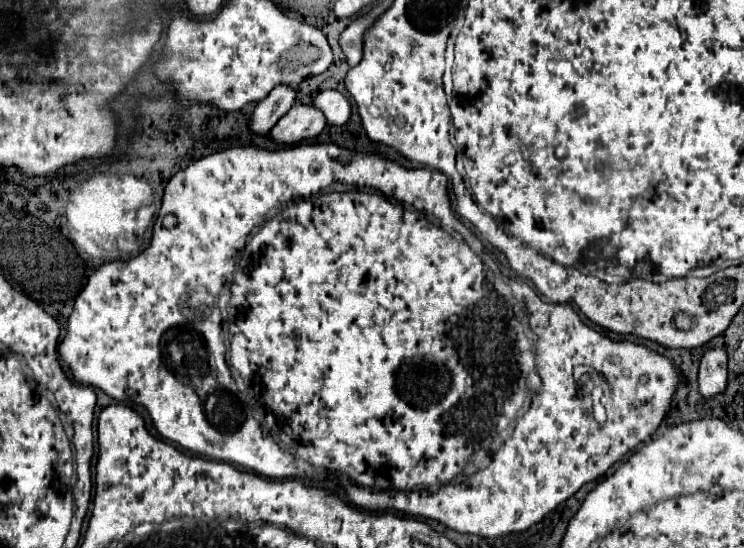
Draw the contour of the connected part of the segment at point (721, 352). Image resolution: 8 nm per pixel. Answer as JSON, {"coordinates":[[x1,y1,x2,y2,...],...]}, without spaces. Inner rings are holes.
{"coordinates":[[714,348,704,354,698,372,698,386,702,396,720,394,726,388,726,364,728,354,724,348]]}

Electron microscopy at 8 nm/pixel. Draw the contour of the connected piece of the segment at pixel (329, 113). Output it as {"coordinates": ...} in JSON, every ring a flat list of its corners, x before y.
{"coordinates":[[324,90,316,96,314,100,314,106,320,108,328,120,328,124,334,124,334,126,342,126,348,122,350,118,350,102,344,94,340,94,338,90]]}

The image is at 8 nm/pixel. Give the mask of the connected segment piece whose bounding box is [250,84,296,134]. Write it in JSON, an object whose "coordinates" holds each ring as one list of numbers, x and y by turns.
{"coordinates":[[290,84,276,86,264,100,258,102,252,114,250,130,254,134,270,132,274,124,294,106,294,102,296,102,296,90]]}

